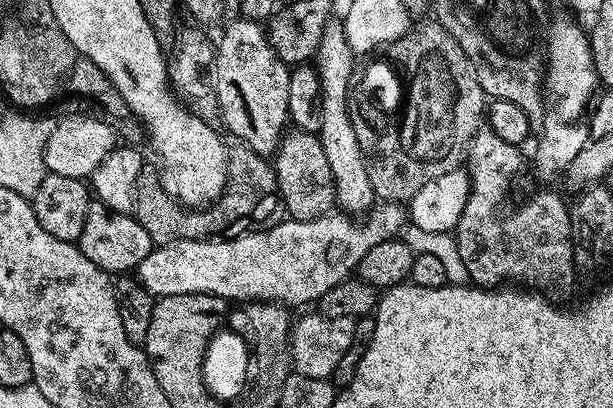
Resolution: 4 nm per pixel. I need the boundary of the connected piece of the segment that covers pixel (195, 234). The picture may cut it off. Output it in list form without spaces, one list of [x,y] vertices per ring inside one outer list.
[[[243,146],[237,147],[237,152],[234,151],[229,155],[228,158],[228,167],[226,169],[228,173],[228,181],[224,184],[224,192],[220,197],[216,199],[215,204],[209,204],[203,210],[189,210],[185,205],[181,204],[178,200],[173,200],[171,196],[168,195],[167,192],[164,191],[164,185],[162,183],[162,176],[159,171],[155,167],[152,169],[152,166],[145,166],[144,169],[138,174],[138,182],[136,183],[136,189],[134,190],[134,198],[132,199],[132,210],[131,215],[135,216],[136,220],[142,226],[142,230],[146,230],[146,234],[150,234],[150,238],[152,239],[153,245],[159,246],[162,244],[169,244],[170,242],[174,242],[175,240],[210,240],[213,238],[223,237],[225,234],[231,233],[233,229],[232,227],[235,224],[248,224],[249,229],[252,230],[263,230],[265,228],[273,228],[275,224],[279,224],[282,219],[282,201],[280,198],[280,191],[278,190],[278,182],[276,181],[276,169],[273,167],[271,163],[265,157],[258,155],[257,152],[253,152],[250,148],[245,148]]]

